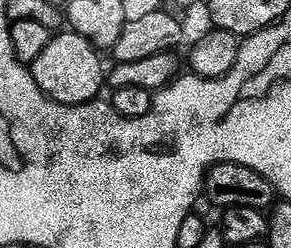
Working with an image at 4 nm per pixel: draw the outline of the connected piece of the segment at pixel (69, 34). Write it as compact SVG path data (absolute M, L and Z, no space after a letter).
M70 29L60 30L52 34L48 47L37 57L35 63L30 64L33 81L37 81L40 89L50 99L61 105L76 107L86 103L94 103L100 98L99 90L105 87L104 56L85 37L81 37Z

